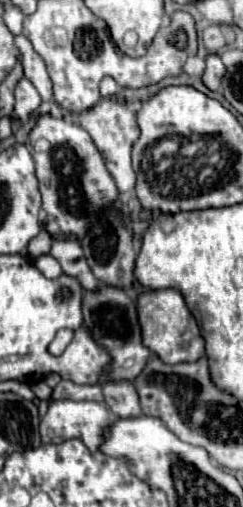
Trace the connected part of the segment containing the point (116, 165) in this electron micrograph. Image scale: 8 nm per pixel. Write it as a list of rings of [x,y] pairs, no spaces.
[[[100,97],[100,101],[96,105],[92,105],[90,109],[84,109],[78,115],[78,123],[90,133],[94,145],[102,153],[106,169],[114,177],[118,191],[130,191],[130,189],[134,189],[134,185],[136,185],[136,173],[132,169],[130,151],[132,151],[132,145],[136,143],[136,137],[140,137],[140,127],[136,123],[136,113],[132,109],[128,109],[128,103],[124,99]]]

